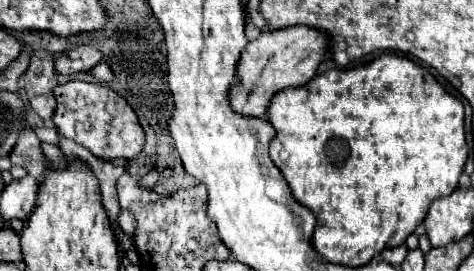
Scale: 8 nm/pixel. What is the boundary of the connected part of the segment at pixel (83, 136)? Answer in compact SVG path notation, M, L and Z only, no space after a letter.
M68 81L54 87L58 109L54 125L60 135L74 139L100 159L134 159L144 147L144 131L136 113L114 89L98 83Z

